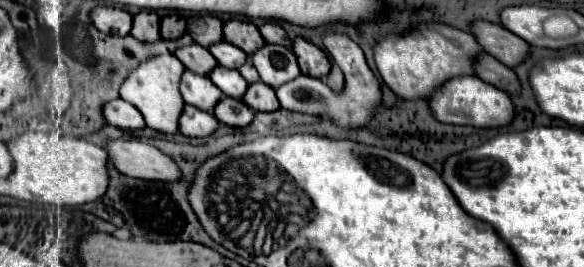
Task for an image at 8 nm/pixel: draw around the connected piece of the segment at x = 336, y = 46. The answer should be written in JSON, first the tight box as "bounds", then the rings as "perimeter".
{"bounds":[275,33,381,129],"perimeter":[[[327,33],[323,37],[323,43],[325,43],[325,49],[329,51],[329,55],[333,57],[333,61],[345,73],[343,91],[333,91],[327,83],[323,83],[319,79],[299,75],[297,79],[281,85],[275,91],[277,99],[279,99],[281,107],[287,109],[287,111],[329,117],[329,121],[333,125],[343,127],[343,129],[363,129],[363,127],[369,125],[369,121],[377,115],[377,111],[381,107],[381,85],[379,85],[375,73],[369,69],[361,47],[355,41],[351,41],[347,35],[343,35],[343,33]]]}

